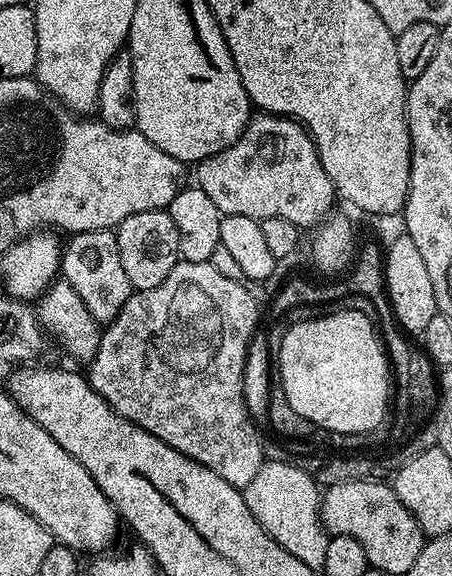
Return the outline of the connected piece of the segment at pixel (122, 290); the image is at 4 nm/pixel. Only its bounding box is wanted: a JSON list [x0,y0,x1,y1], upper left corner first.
[61,229,133,327]

